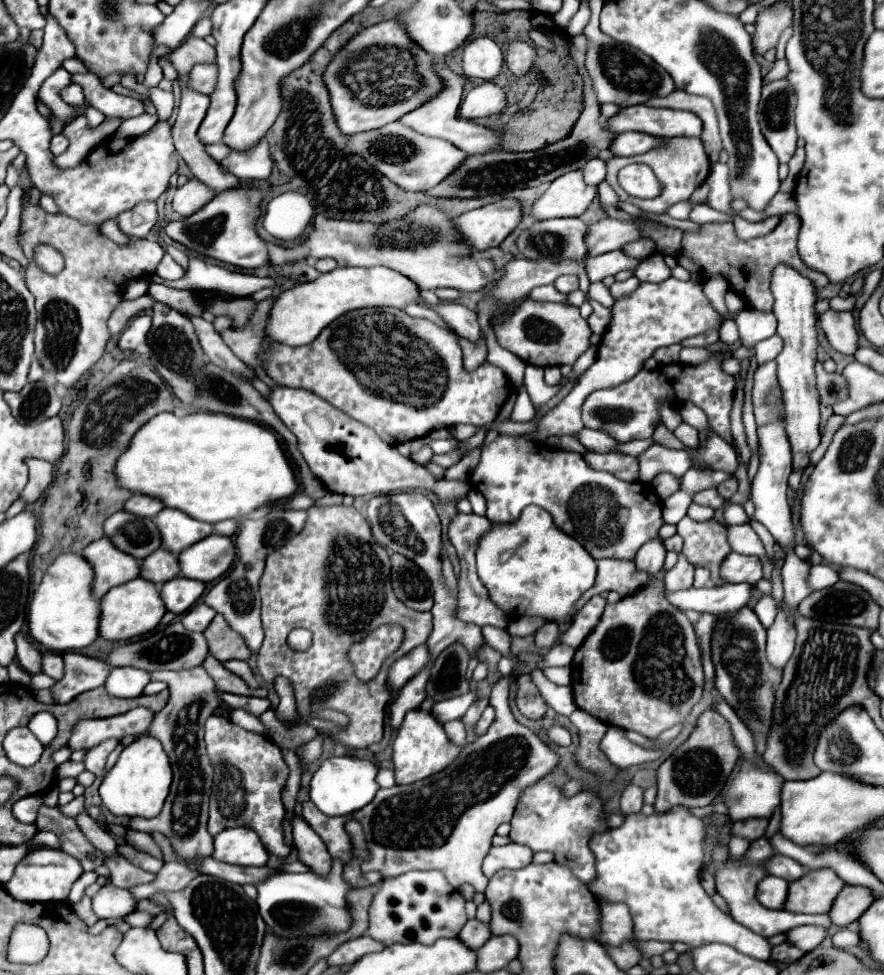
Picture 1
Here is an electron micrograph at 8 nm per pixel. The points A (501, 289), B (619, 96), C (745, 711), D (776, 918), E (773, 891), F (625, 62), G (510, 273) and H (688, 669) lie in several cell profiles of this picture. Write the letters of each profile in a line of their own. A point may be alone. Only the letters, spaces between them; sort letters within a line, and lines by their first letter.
A G
B F
C
D
E
H

